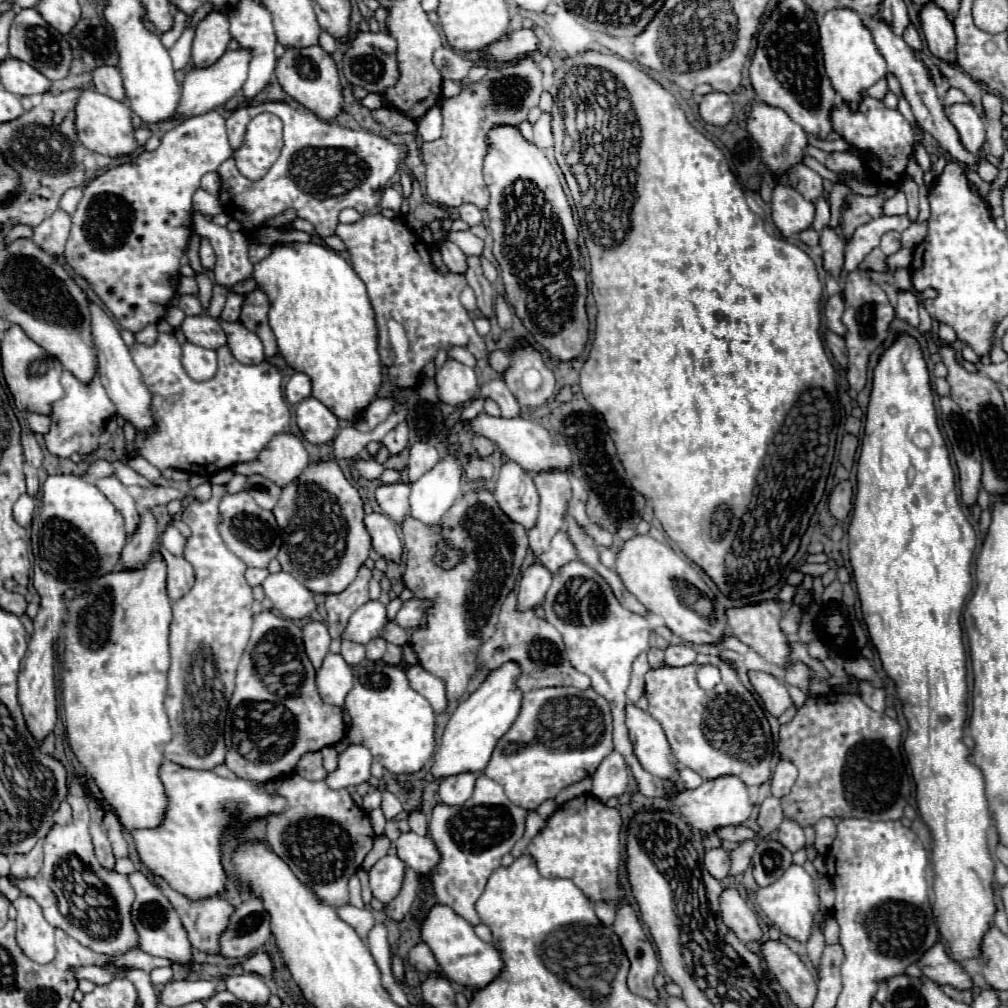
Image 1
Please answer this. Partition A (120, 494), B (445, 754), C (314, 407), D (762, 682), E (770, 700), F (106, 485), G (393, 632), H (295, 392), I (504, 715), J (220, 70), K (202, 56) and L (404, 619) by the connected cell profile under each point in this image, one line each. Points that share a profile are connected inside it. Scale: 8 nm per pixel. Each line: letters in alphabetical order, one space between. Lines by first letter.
A F
B I
C
D E
G
H
J
K
L

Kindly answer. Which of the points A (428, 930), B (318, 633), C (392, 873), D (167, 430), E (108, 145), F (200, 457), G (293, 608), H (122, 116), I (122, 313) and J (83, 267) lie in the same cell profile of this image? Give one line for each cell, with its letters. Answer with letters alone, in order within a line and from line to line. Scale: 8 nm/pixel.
A
B
C
D F
E H
G
I J

